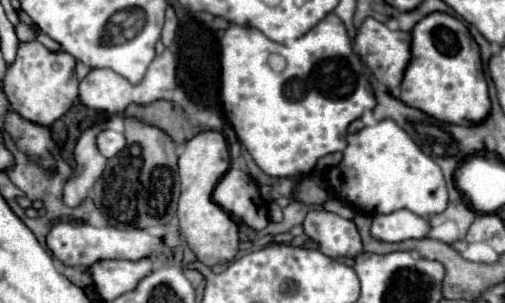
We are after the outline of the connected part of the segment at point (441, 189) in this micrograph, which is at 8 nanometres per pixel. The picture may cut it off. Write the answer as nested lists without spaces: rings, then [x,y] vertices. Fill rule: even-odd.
[[[391,119],[379,121],[373,127],[363,127],[359,133],[349,133],[339,171],[341,173],[336,173],[336,166],[333,166],[325,173],[332,192],[365,213],[409,209],[419,217],[431,217],[443,213],[447,207],[447,187],[439,165],[435,165],[435,161]]]

